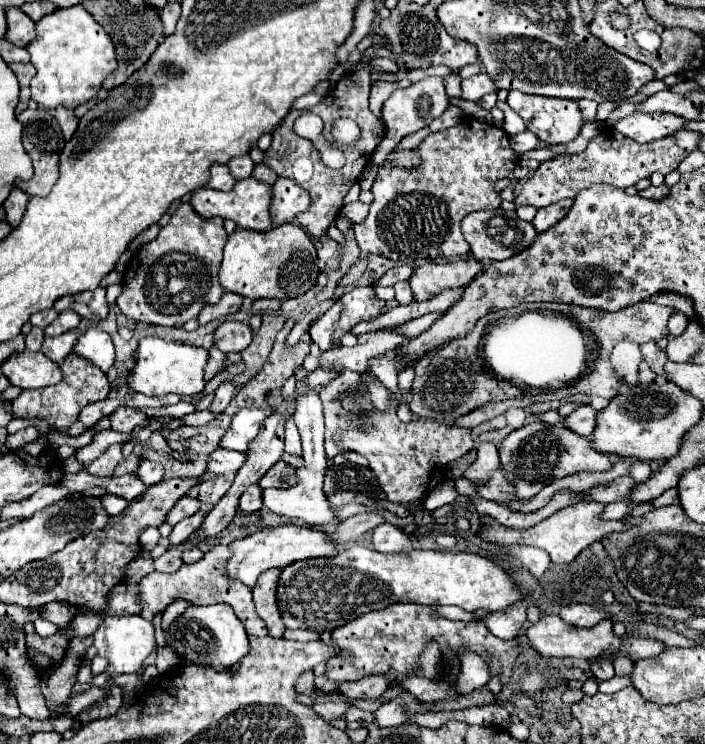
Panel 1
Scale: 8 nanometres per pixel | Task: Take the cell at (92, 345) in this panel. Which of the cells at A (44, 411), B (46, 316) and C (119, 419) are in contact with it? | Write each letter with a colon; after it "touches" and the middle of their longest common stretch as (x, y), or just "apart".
A: touches (90, 362)
B: apart
C: apart

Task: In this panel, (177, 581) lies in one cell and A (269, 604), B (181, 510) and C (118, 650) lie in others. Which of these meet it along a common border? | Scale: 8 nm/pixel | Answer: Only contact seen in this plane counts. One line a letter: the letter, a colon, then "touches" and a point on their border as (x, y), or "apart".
A: touches (257, 612)
B: apart
C: touches (145, 617)

